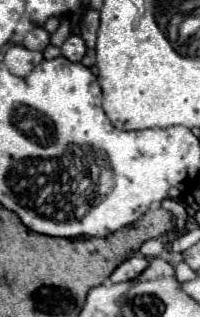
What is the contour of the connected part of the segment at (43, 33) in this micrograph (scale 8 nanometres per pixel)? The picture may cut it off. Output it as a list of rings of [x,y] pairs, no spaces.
[[[36,25],[24,37],[24,47],[30,51],[44,51],[48,45],[50,45],[50,33],[42,25]]]

